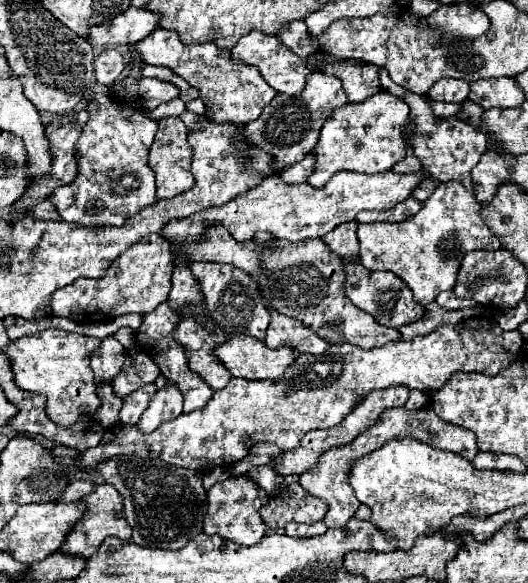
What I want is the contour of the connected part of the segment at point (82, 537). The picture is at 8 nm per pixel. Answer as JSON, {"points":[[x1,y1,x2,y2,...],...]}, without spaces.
{"points":[[106,483,98,485,90,495,82,499,82,503,84,503,84,517,78,519,76,525,66,533,66,541,62,543,62,549,60,549,62,553,66,551,66,555,88,559,98,551,98,547,106,537,118,537,118,539,130,541,130,525,126,523,122,513,122,495,118,495,118,491,112,485,106,485]]}

